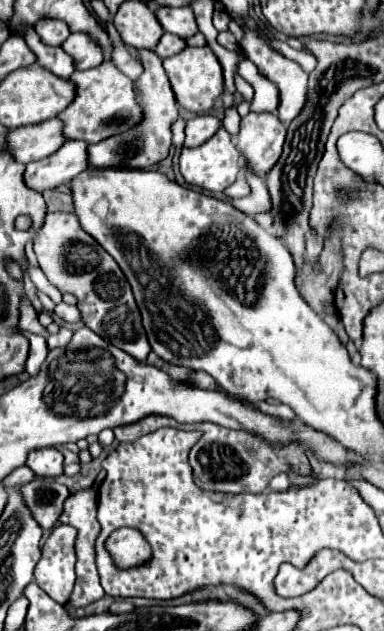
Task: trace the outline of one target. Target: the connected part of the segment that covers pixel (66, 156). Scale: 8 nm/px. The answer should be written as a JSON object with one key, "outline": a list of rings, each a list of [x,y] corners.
{"outline":[[[68,140],[56,154],[36,160],[26,166],[24,182],[36,192],[68,184],[74,176],[88,168],[88,144],[82,140]]]}

